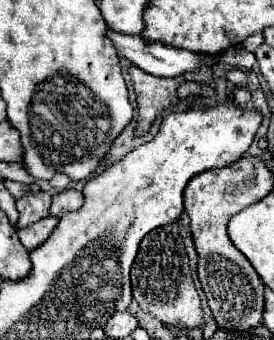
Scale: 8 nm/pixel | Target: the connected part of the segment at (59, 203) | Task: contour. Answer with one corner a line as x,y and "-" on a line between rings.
63,190
59,194
53,196
53,202
51,202
51,214
61,218
63,214
71,212
71,210
77,210
79,206
83,204
83,194
79,190

